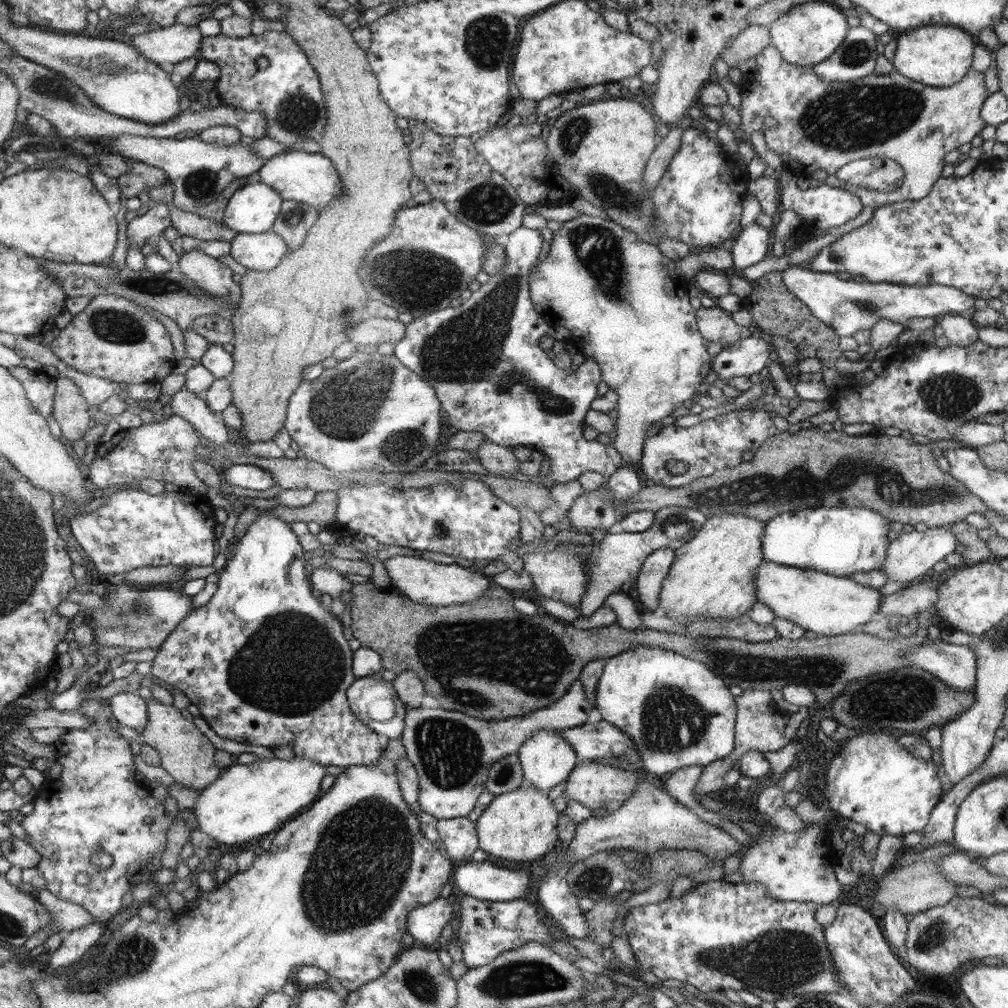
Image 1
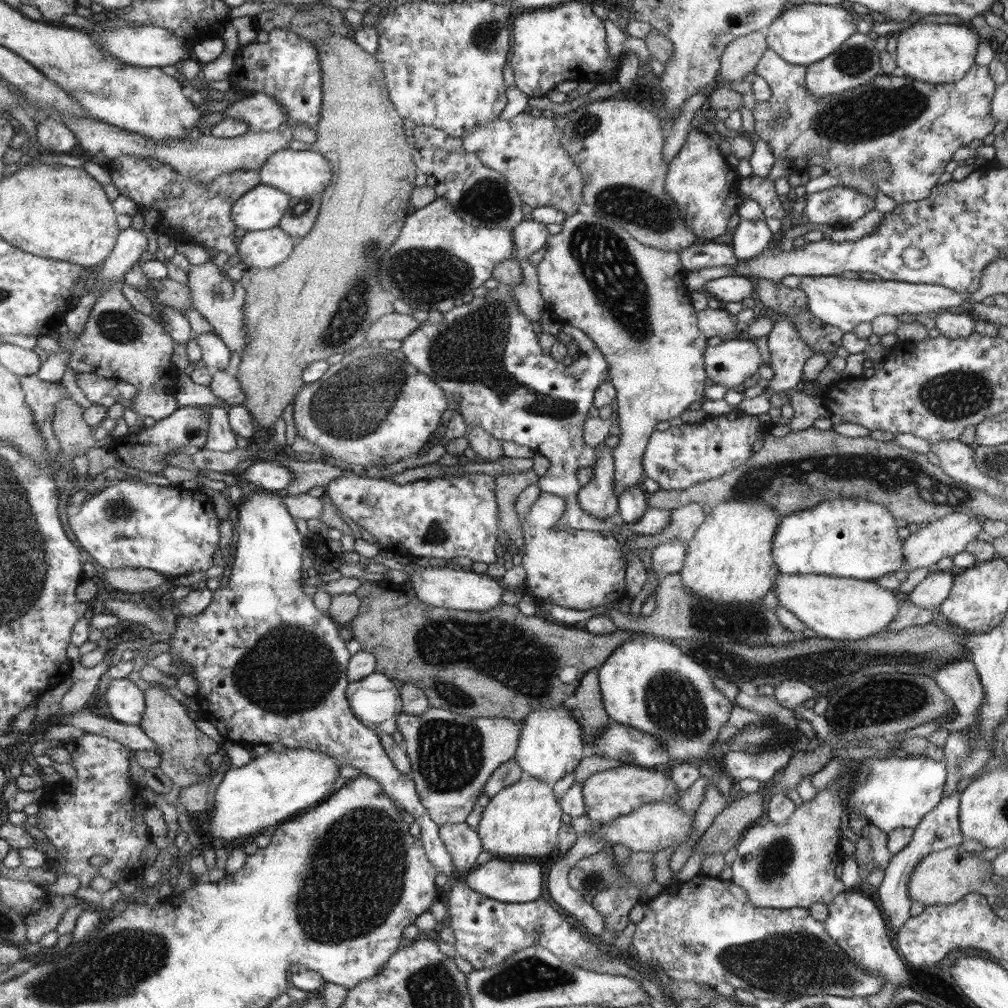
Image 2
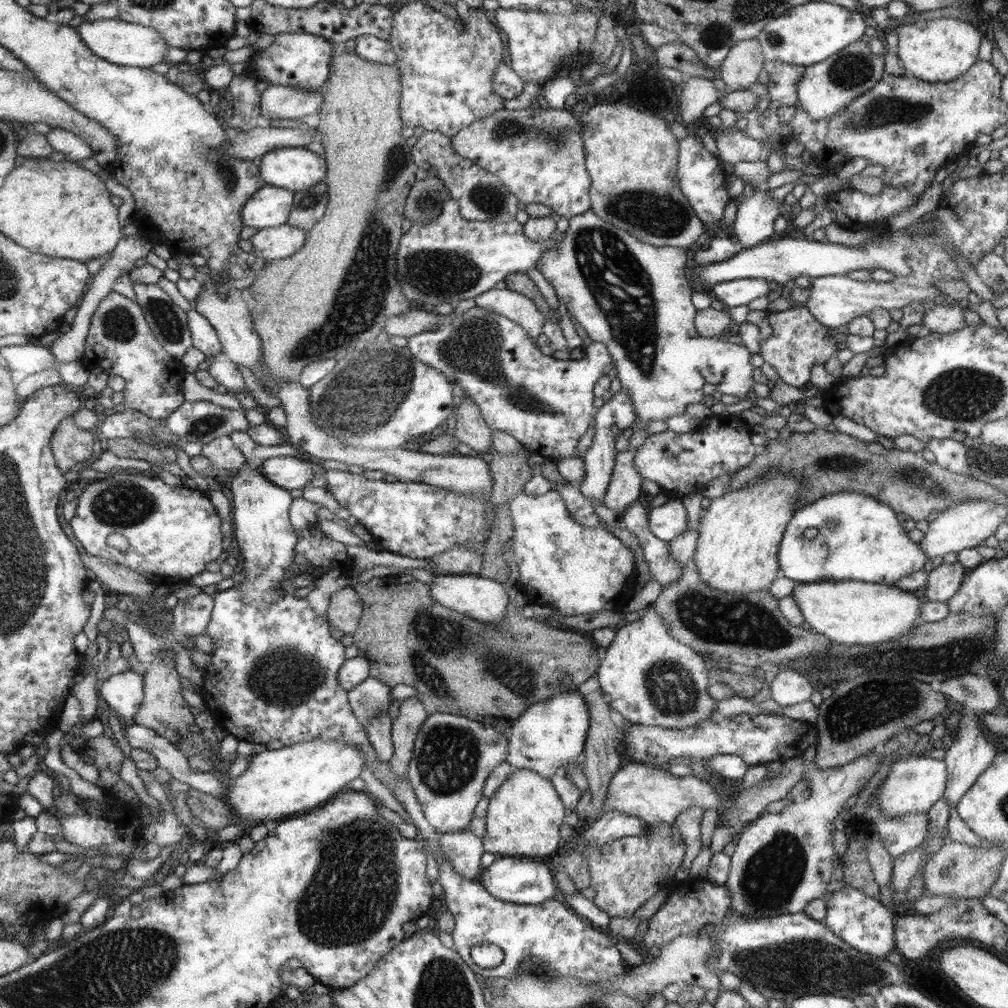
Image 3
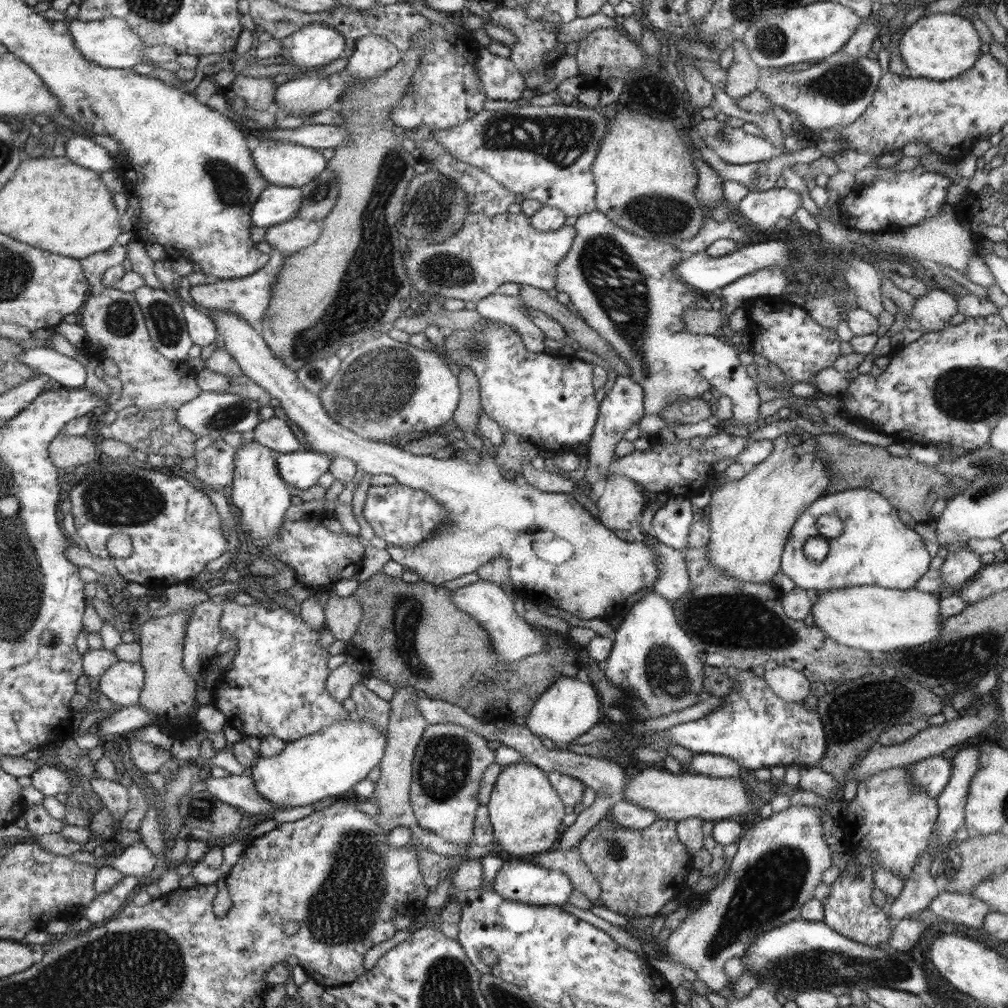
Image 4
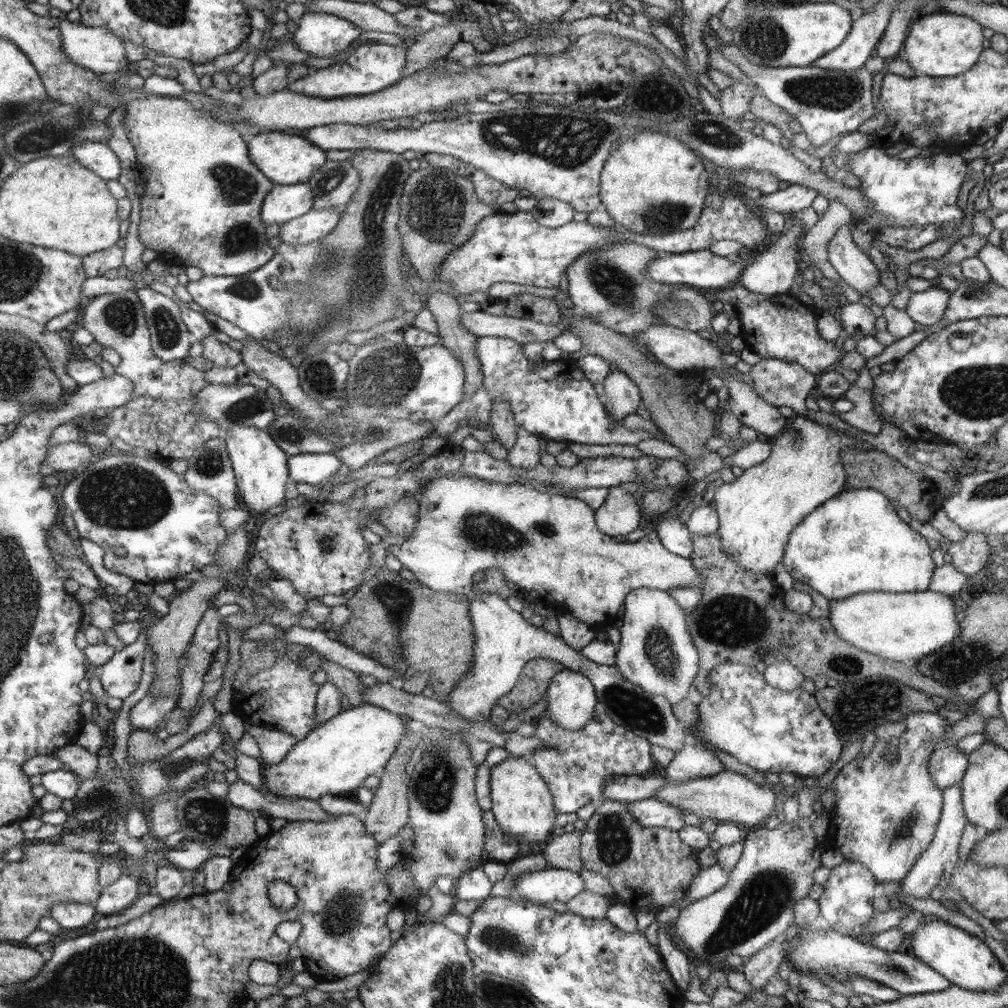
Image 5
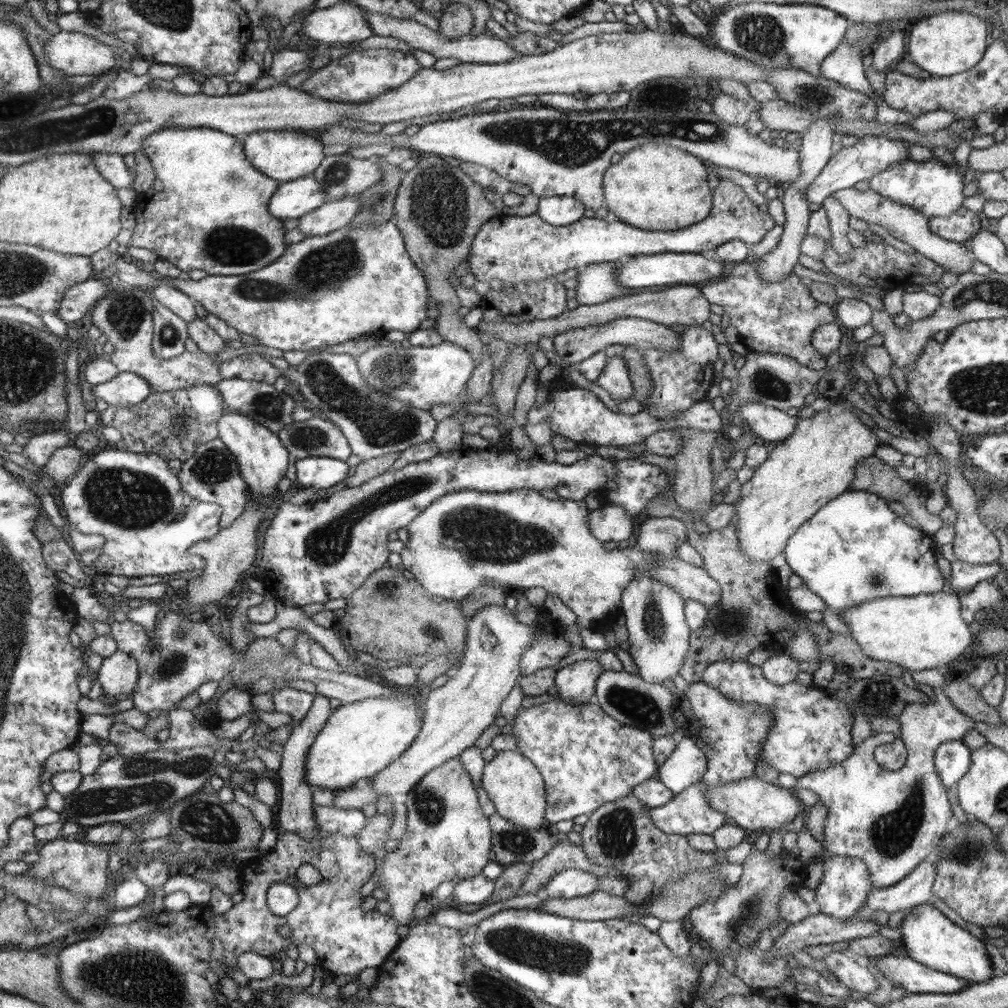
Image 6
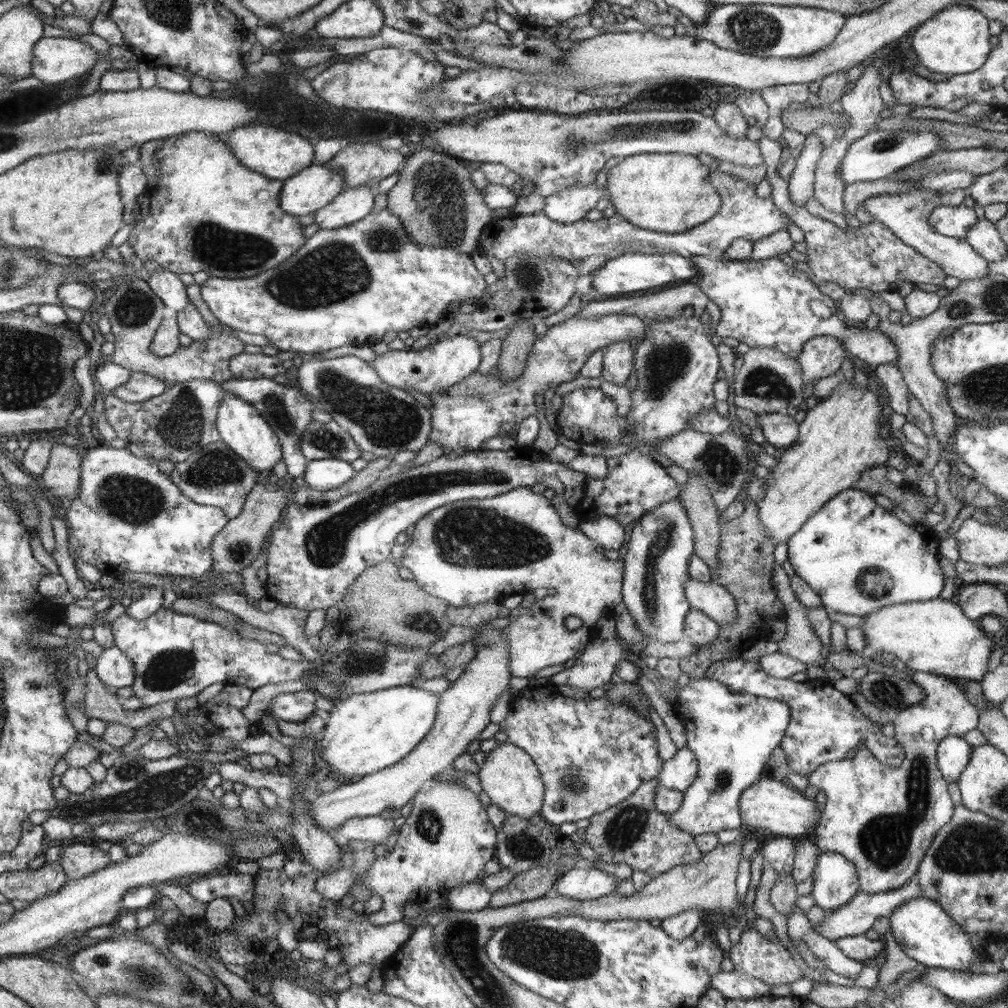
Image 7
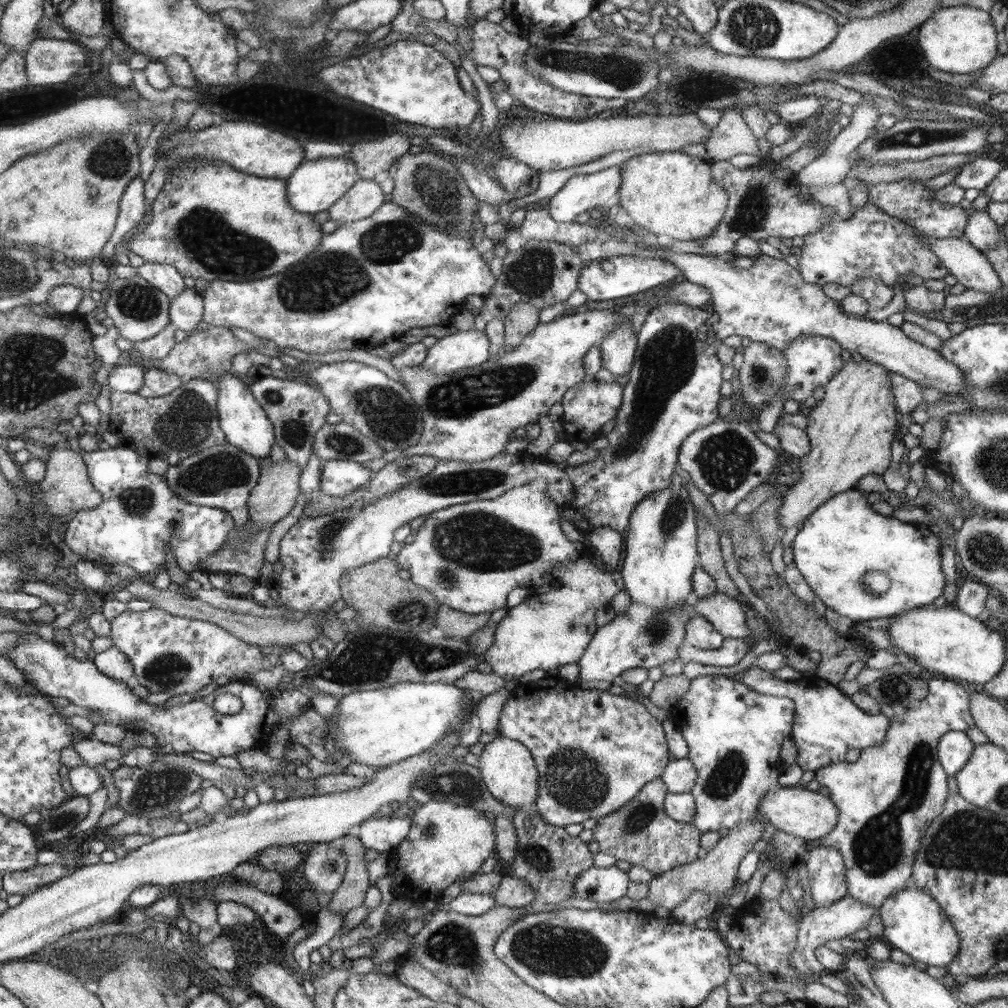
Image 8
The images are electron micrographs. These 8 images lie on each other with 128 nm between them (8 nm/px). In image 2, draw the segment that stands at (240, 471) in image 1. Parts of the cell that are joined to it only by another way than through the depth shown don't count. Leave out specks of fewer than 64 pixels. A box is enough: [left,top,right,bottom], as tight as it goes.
[241,459,293,493]

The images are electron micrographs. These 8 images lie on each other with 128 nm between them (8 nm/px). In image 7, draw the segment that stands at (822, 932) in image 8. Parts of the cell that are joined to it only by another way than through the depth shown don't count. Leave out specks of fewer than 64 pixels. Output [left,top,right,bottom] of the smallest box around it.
[817,875,920,942]

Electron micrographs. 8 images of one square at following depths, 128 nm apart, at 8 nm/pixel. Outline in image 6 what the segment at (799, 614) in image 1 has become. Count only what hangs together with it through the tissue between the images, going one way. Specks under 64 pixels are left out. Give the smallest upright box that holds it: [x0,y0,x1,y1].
[841,591,974,672]

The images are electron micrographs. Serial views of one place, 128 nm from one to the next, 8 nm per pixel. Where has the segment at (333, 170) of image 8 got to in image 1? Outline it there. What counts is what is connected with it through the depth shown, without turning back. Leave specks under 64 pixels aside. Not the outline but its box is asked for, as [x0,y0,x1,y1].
[225,181,283,234]

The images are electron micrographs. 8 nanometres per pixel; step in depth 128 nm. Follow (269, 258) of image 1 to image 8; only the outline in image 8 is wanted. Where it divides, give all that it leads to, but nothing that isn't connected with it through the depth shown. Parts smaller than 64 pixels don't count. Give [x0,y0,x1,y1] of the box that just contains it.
[328,179,386,225]

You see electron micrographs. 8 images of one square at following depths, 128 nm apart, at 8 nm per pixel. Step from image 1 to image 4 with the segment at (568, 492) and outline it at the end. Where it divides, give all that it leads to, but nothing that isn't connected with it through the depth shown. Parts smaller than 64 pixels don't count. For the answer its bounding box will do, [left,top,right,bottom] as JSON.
[208,310,659,621]

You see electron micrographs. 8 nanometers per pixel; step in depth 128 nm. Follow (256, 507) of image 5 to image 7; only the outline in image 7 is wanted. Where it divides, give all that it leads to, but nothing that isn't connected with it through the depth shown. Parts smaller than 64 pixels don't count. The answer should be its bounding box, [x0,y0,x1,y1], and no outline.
[218,391,283,479]

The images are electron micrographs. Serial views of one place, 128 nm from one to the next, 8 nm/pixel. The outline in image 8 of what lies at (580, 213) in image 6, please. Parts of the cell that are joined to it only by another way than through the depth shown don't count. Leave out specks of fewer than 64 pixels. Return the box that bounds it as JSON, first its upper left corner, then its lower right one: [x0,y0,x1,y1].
[546,163,622,222]

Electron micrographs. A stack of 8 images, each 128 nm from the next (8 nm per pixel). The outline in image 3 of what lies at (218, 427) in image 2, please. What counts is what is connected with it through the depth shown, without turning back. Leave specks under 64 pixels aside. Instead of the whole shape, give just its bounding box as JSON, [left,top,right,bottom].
[201,436,246,472]

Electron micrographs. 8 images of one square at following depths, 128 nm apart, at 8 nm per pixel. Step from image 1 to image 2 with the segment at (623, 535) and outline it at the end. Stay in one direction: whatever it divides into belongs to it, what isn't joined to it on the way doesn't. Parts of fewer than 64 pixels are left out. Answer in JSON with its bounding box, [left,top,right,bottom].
[630,503,707,560]

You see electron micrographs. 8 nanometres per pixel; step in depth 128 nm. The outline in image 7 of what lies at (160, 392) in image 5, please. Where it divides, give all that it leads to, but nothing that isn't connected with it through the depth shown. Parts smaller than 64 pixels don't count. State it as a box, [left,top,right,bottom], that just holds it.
[103,276,245,388]

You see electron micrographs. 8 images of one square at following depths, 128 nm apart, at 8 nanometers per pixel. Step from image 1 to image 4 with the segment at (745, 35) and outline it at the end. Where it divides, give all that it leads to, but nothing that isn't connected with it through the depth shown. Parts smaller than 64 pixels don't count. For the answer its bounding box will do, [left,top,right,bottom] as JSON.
[723,39,761,101]

